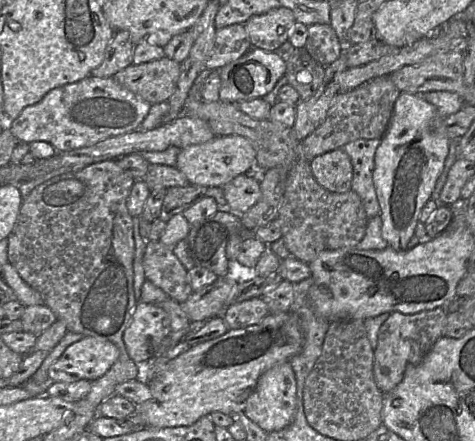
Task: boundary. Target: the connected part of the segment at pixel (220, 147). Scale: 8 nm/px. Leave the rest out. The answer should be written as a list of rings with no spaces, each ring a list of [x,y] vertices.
[[[239,135],[215,136],[203,144],[182,149],[176,168],[189,180],[190,185],[210,188],[223,187],[235,177],[249,172],[255,165],[255,149],[251,142]]]

